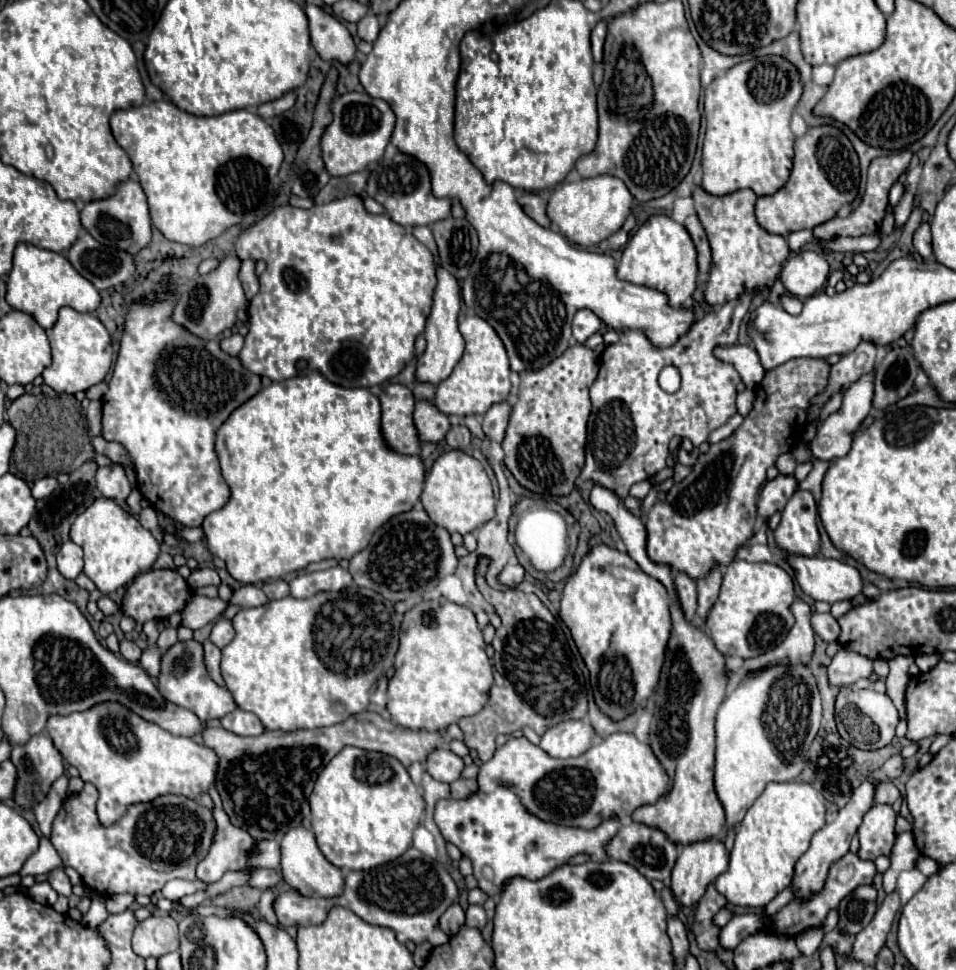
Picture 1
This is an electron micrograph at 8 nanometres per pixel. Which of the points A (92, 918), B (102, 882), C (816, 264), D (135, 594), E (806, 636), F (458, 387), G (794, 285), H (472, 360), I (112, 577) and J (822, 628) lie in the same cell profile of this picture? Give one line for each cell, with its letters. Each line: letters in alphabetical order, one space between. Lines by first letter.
A
B
C G
D
E
F H
I
J

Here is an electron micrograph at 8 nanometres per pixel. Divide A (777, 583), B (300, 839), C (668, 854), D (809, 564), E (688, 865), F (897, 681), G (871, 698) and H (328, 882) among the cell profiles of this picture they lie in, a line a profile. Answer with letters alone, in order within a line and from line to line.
A
B H
C
D
E
F
G

